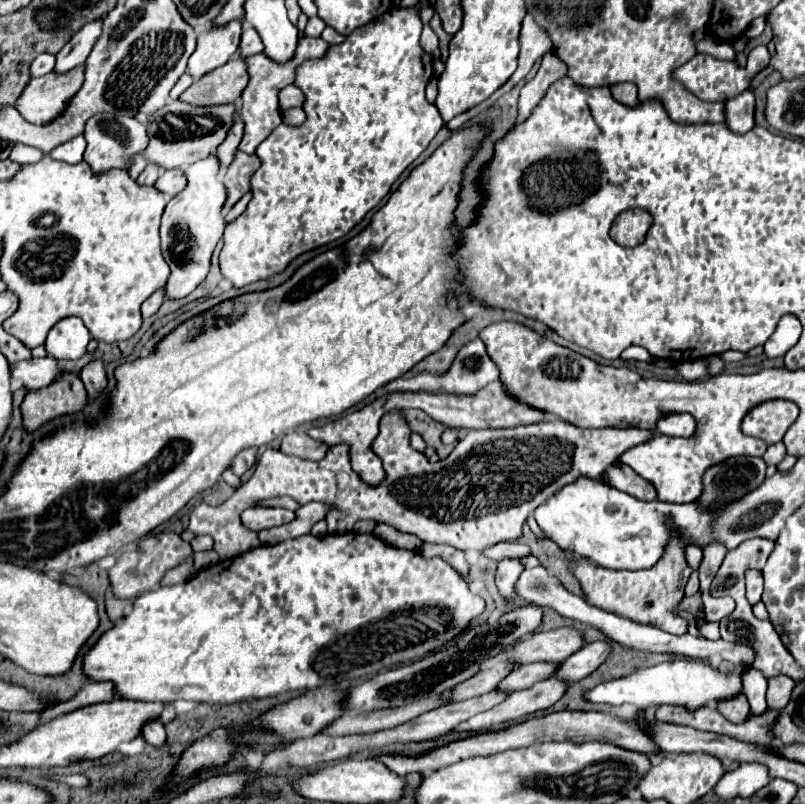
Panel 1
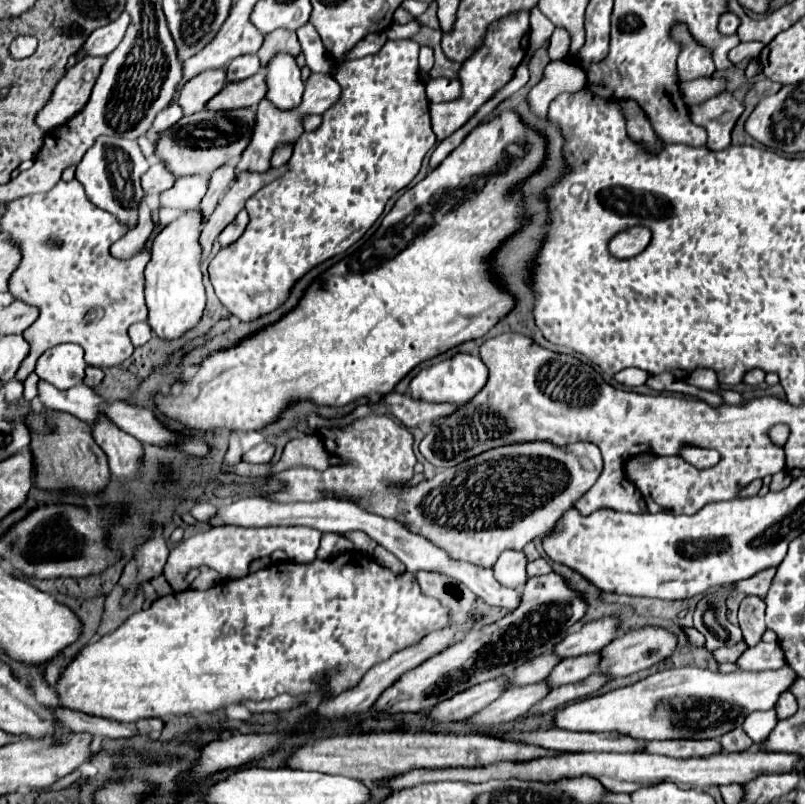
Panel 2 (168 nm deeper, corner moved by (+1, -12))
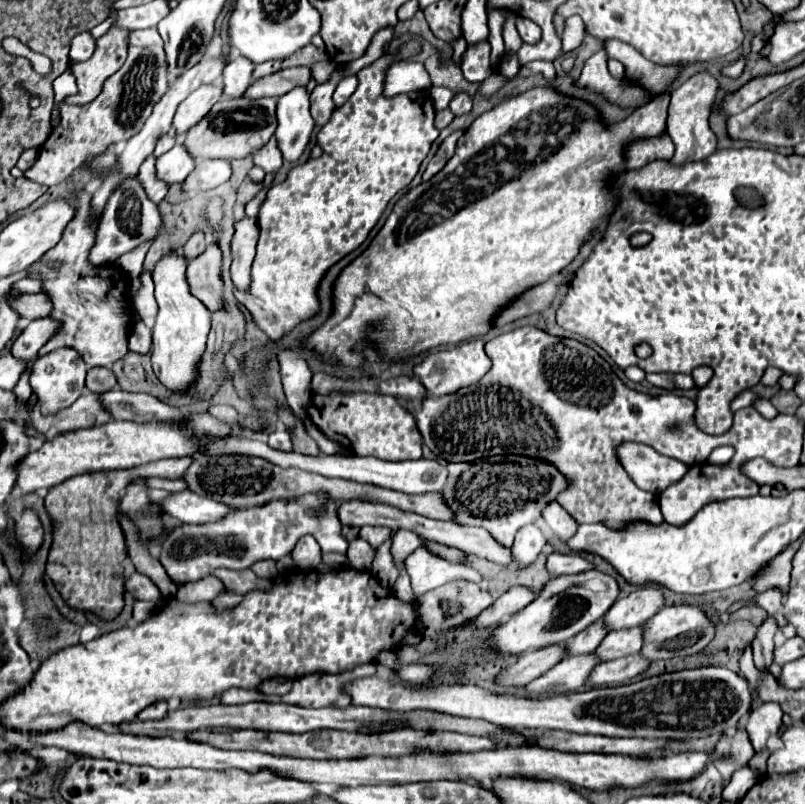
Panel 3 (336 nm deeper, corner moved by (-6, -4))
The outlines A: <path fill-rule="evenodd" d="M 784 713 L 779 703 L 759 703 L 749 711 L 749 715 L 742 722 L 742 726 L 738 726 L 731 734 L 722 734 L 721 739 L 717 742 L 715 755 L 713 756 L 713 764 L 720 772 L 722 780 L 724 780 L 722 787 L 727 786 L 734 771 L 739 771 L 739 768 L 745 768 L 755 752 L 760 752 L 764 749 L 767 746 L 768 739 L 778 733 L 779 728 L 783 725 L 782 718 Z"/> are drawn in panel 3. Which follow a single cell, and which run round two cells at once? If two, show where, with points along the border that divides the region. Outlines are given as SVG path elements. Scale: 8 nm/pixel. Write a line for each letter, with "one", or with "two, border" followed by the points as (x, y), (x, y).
A: two, border (742, 726), (748, 736), (748, 741), (755, 751)

